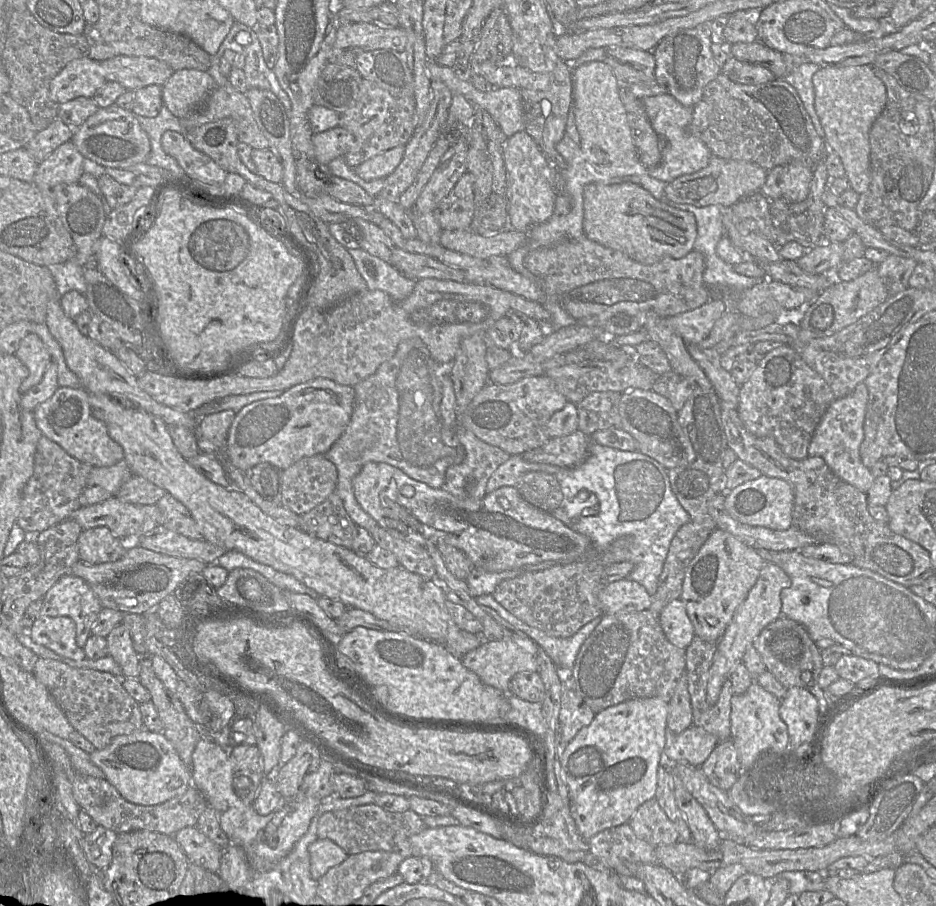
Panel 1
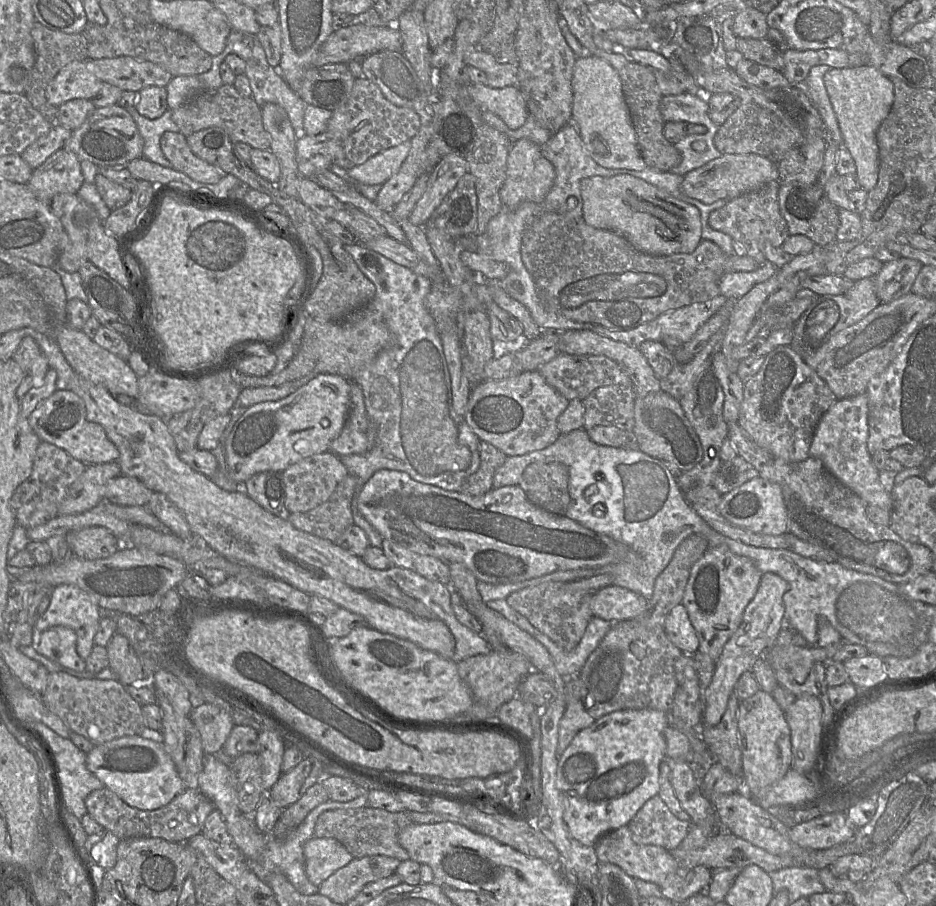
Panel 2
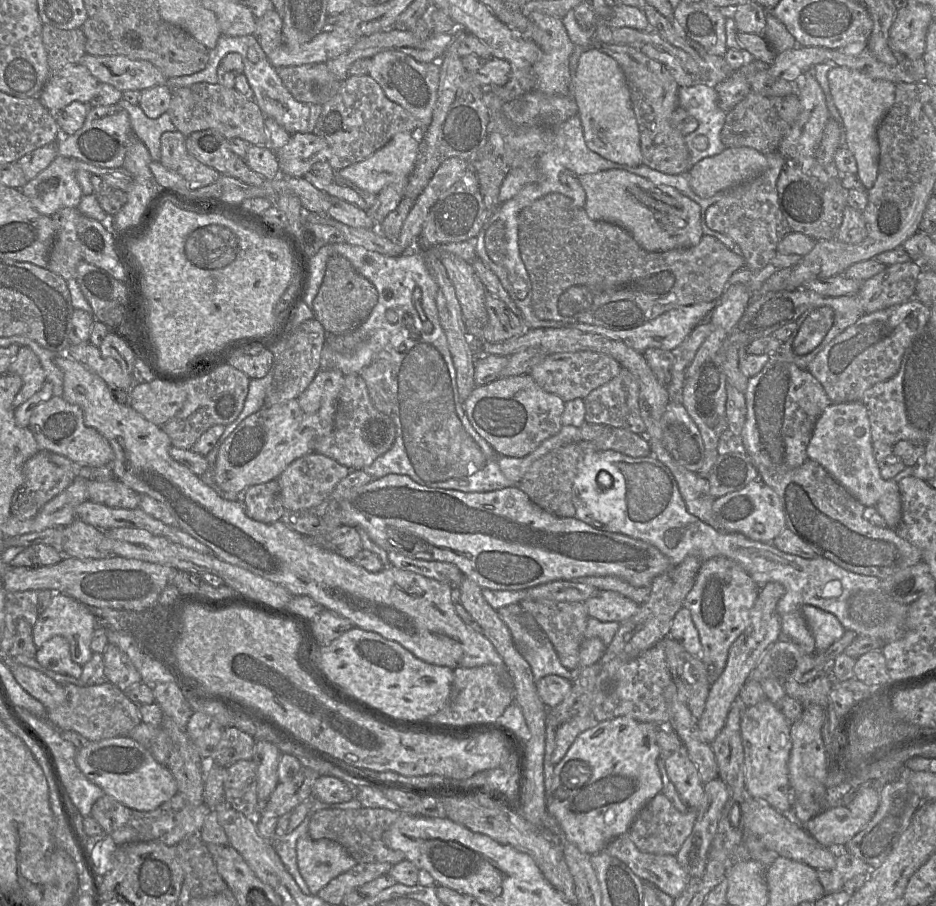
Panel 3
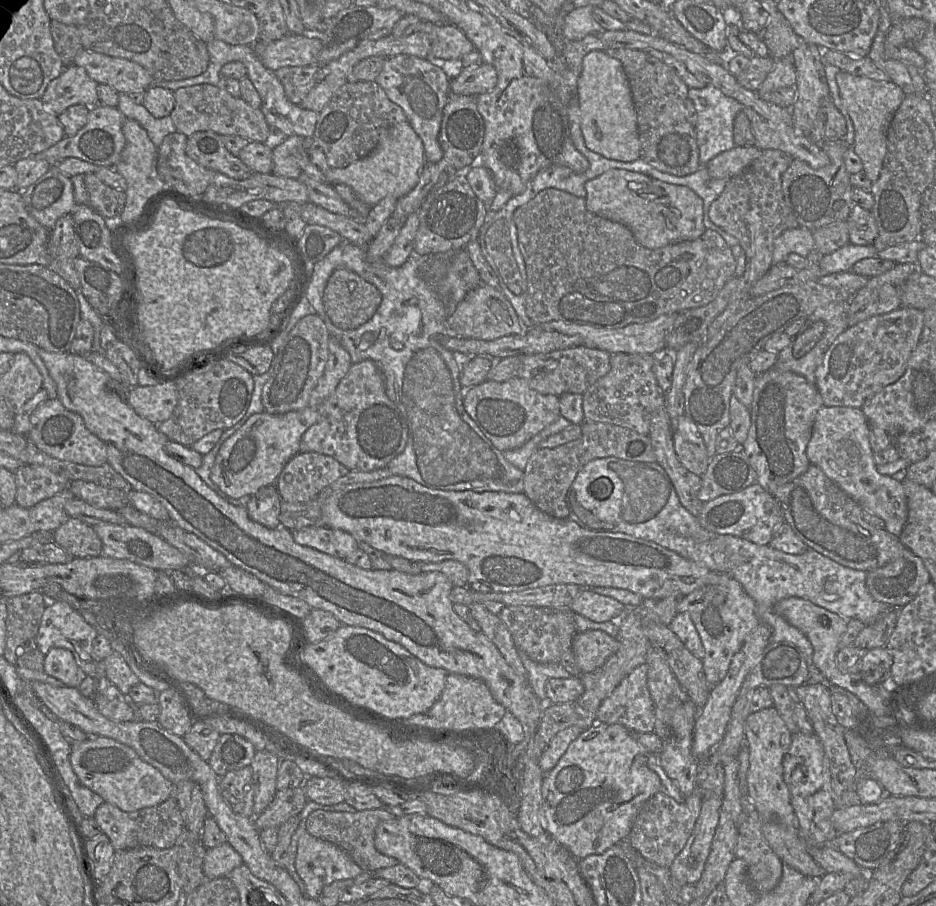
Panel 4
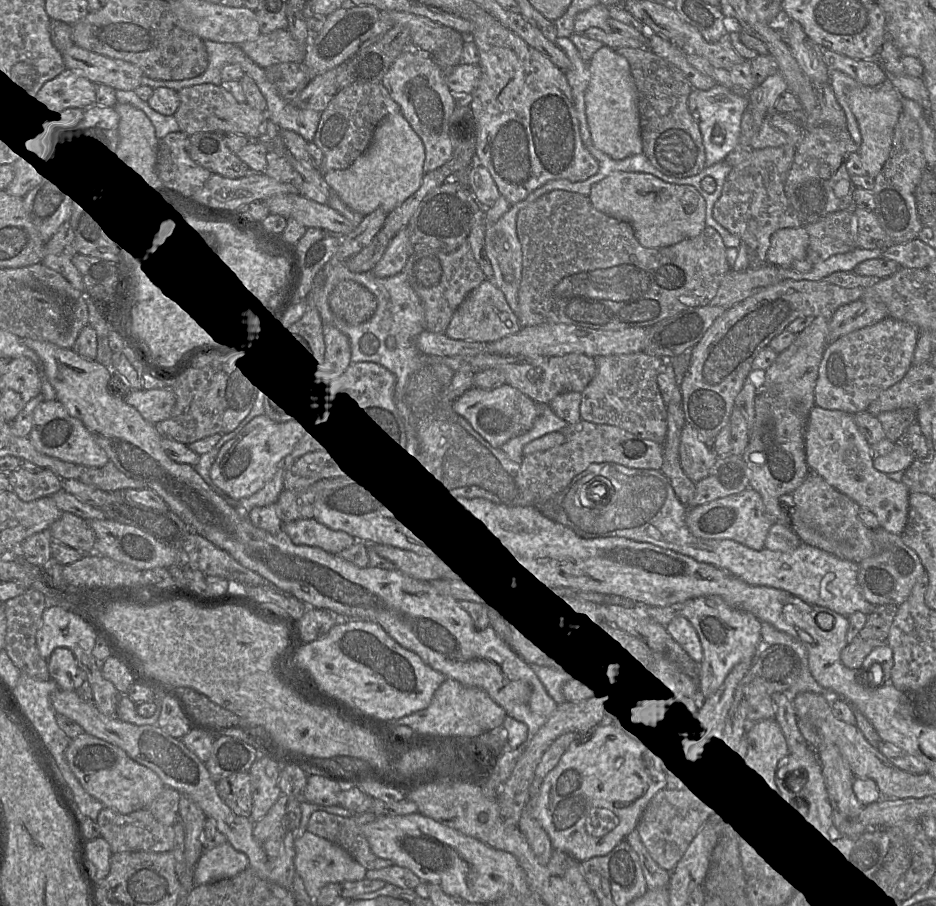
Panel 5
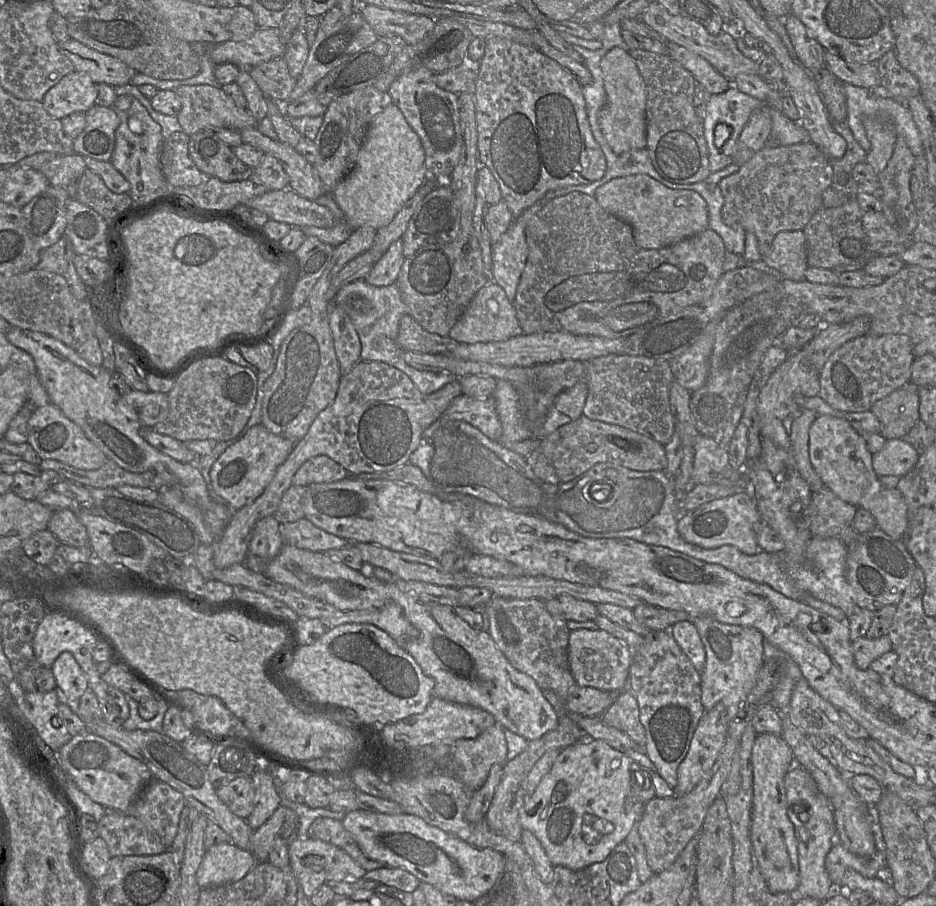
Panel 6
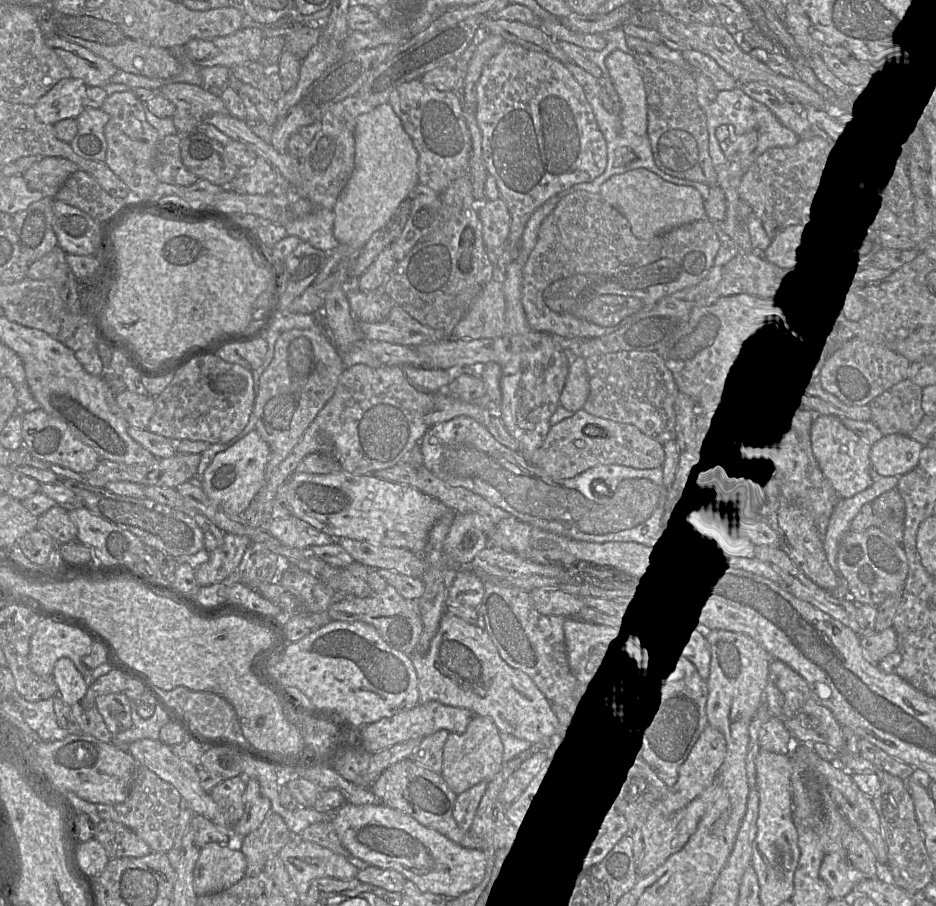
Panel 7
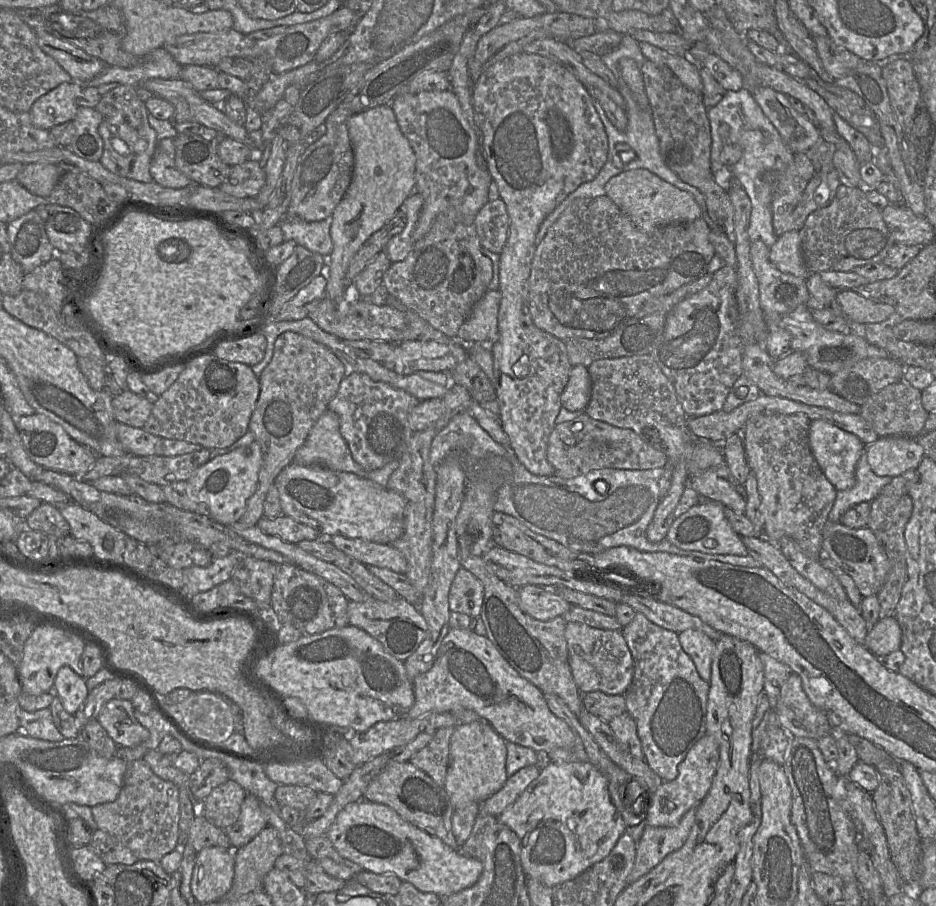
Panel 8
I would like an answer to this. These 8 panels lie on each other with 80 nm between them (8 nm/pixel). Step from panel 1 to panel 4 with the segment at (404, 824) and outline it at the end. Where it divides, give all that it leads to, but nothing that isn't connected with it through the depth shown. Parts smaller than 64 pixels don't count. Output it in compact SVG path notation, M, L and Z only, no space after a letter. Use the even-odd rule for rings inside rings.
M369 809L354 813L316 810L306 819L306 830L316 838L341 847L363 871L375 872L378 869L392 867L400 863L393 857L381 854L374 844L377 826L383 821L393 820L394 818L396 818L395 815L385 809Z

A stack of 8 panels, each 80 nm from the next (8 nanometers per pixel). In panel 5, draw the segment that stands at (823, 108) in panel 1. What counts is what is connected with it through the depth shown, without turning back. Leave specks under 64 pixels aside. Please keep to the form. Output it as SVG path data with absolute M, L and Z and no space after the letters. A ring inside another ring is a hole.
M884 85L880 87L858 86L850 90L847 97L862 139L857 153L867 175L875 178L890 154L894 127L902 112L902 96L891 85Z

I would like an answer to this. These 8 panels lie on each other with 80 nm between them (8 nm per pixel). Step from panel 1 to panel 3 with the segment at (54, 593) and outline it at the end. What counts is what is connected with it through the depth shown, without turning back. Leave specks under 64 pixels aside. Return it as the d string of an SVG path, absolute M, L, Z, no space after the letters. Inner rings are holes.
M55 593L51 603L46 610L39 615L34 625L33 638L37 649L41 648L46 641L55 636L62 636L66 638L69 642L72 660L83 666L92 657L90 645L95 629L96 619L90 613L86 605L68 595Z

